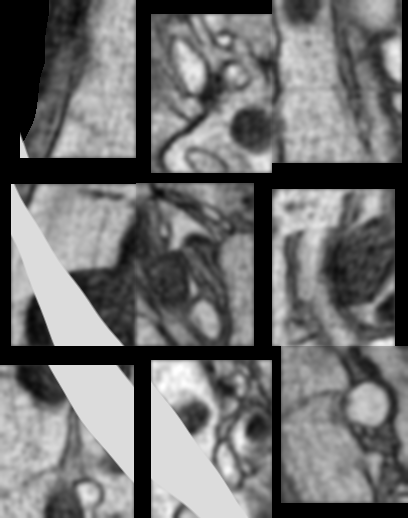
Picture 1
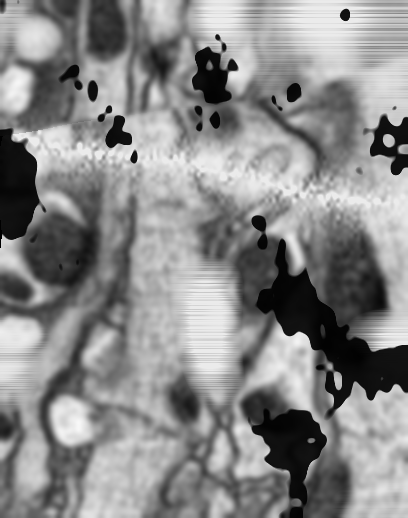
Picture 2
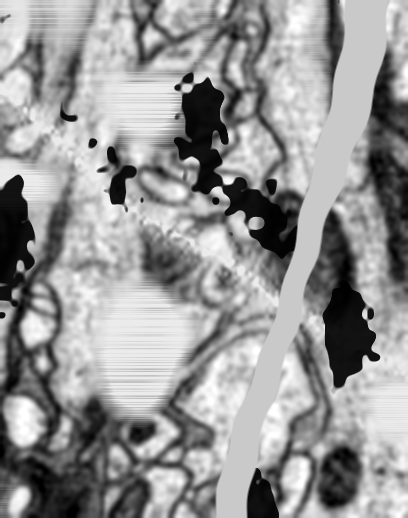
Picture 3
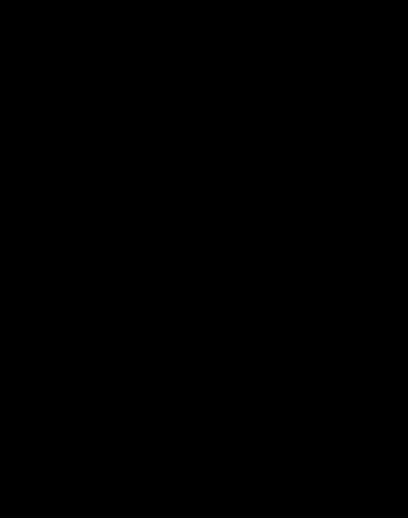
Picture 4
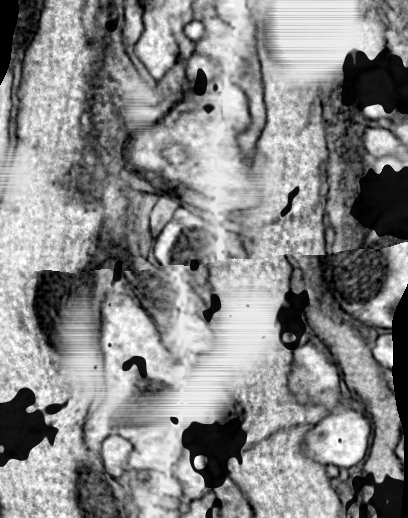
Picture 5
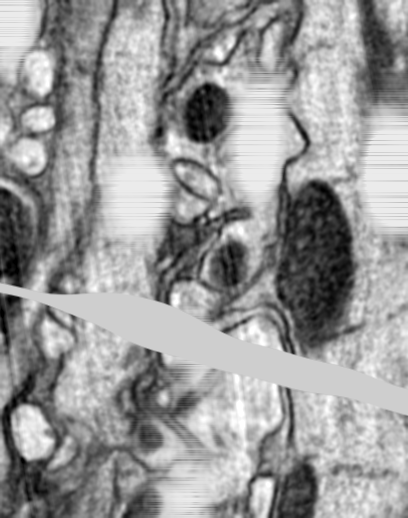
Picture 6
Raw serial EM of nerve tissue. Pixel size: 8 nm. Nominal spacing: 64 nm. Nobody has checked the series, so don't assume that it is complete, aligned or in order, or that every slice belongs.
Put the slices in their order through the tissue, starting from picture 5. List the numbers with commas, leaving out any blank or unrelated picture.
5, 2, 1, 6, 3

